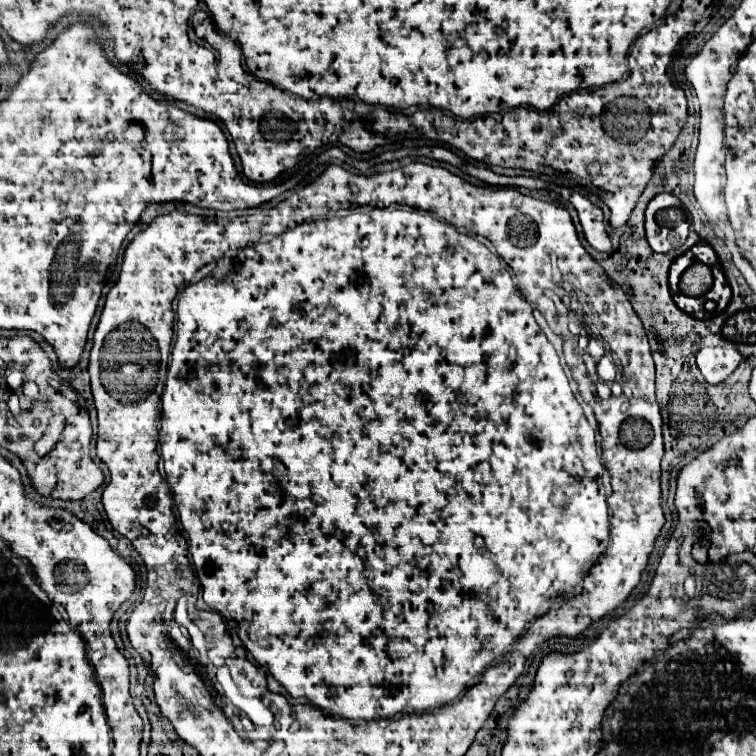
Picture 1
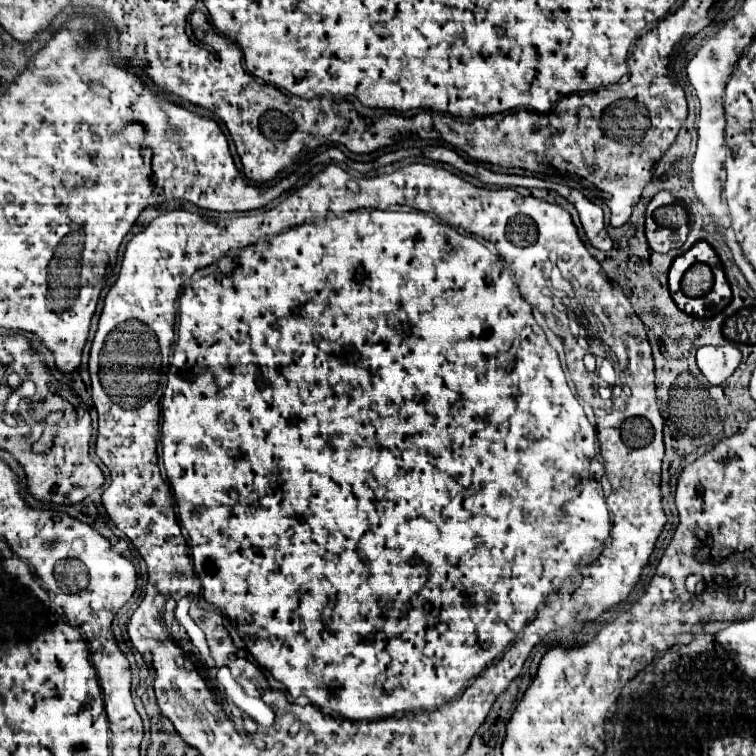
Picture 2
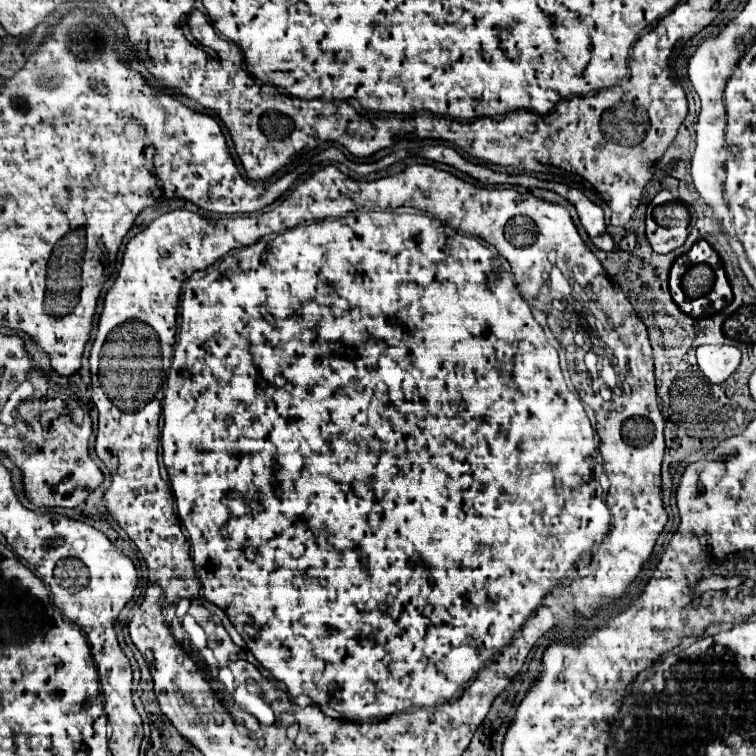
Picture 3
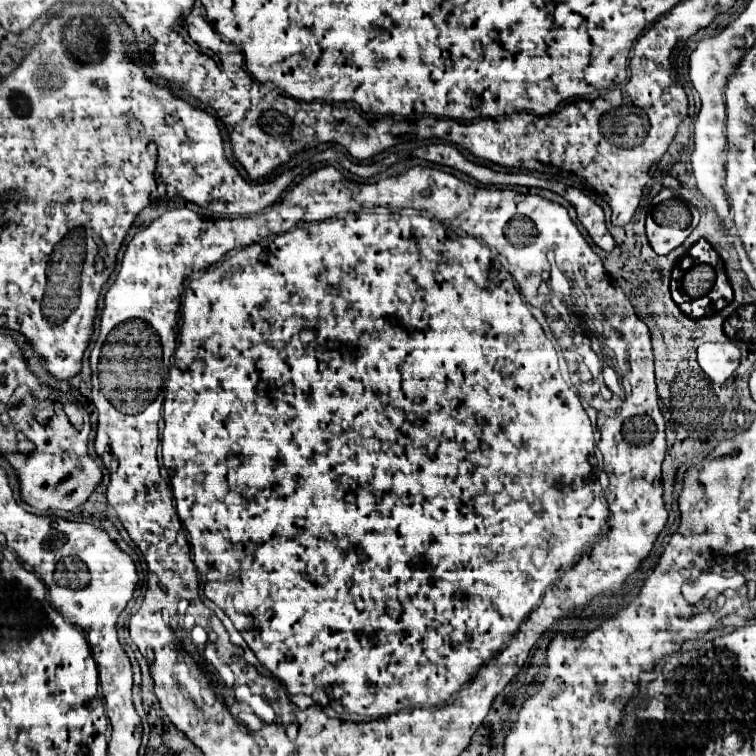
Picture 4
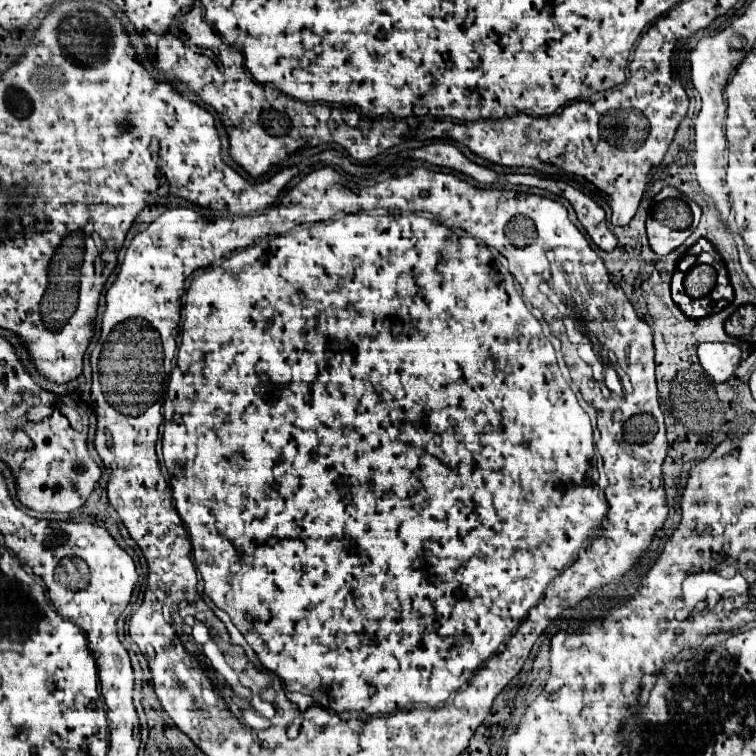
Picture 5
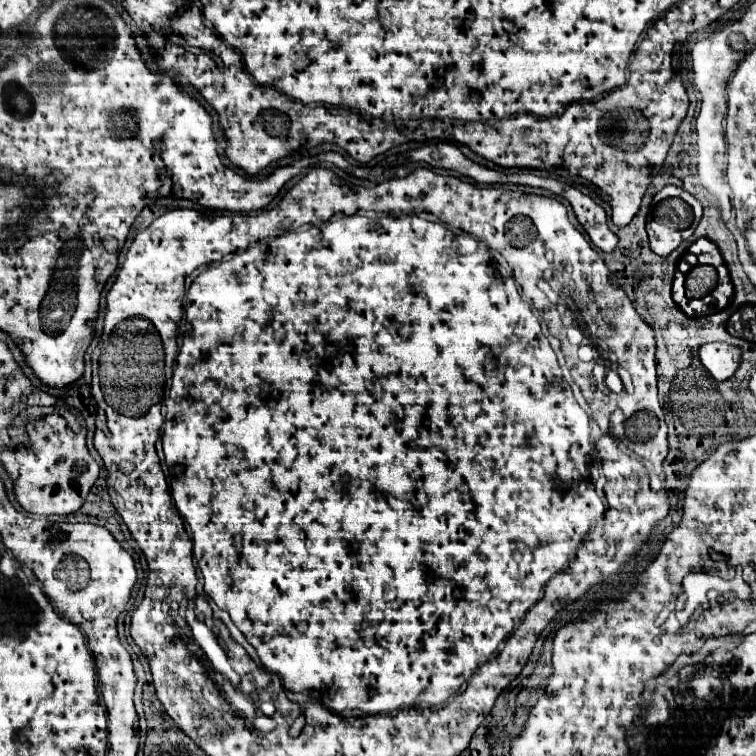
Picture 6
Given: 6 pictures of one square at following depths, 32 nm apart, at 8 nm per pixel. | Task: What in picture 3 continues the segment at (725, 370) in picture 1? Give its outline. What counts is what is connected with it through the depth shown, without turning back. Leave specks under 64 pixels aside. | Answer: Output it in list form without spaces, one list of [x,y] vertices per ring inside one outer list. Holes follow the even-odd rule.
[[[700,346],[696,350],[698,366],[712,384],[722,384],[740,364],[736,346]]]

